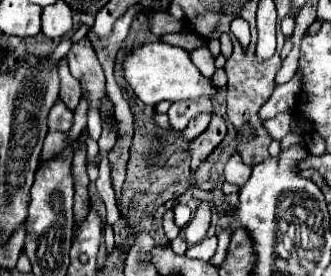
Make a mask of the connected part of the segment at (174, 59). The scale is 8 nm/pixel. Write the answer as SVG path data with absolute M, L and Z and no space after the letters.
M149 43L137 49L131 49L131 53L125 59L125 79L129 81L135 95L147 103L157 105L159 101L167 99L171 103L175 101L197 101L199 97L213 99L219 93L219 87L213 85L211 77L205 77L199 73L195 63L191 61L189 51L169 45L169 43Z

